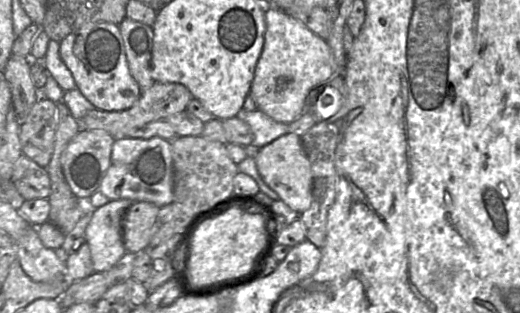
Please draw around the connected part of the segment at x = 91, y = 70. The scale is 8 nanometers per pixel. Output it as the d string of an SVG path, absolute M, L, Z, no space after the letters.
M84 25L59 43L59 56L71 72L76 88L97 110L124 111L138 100L141 90L130 74L118 25Z

